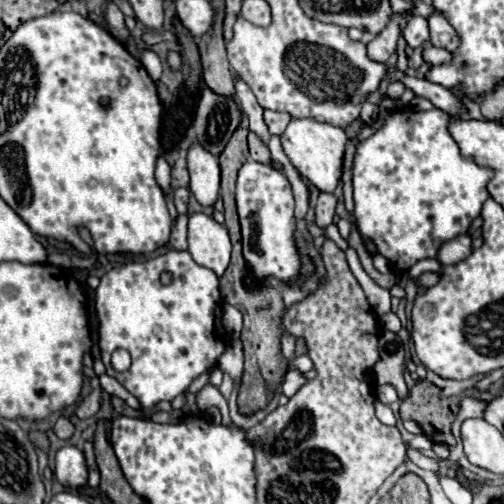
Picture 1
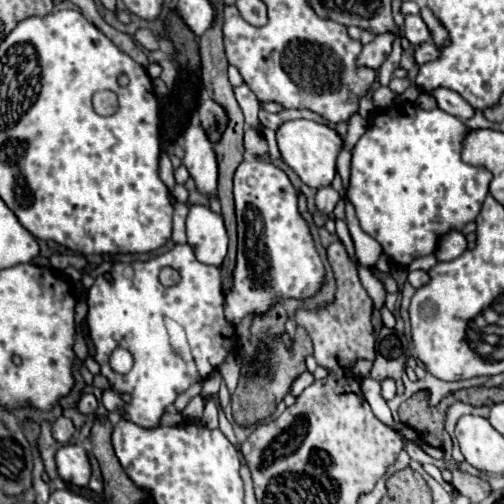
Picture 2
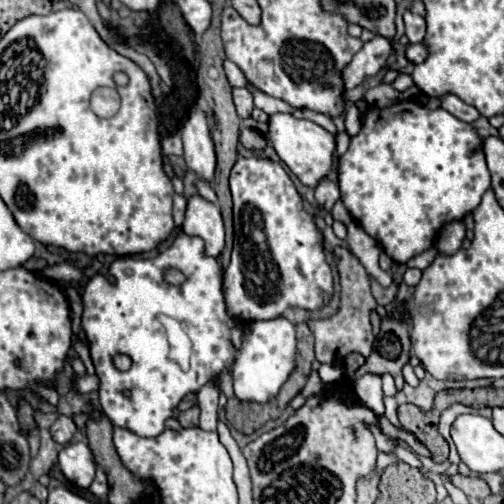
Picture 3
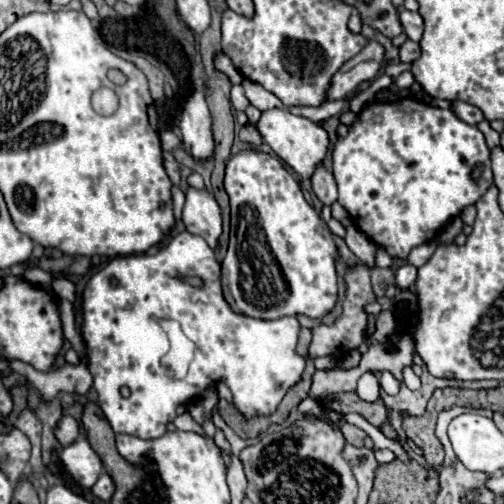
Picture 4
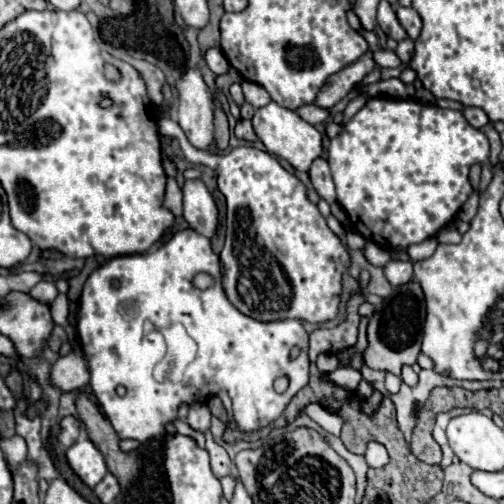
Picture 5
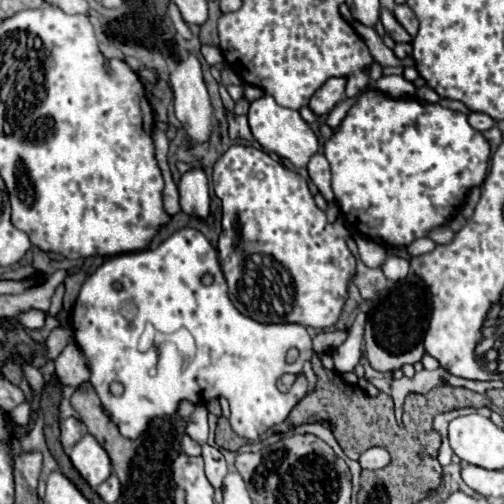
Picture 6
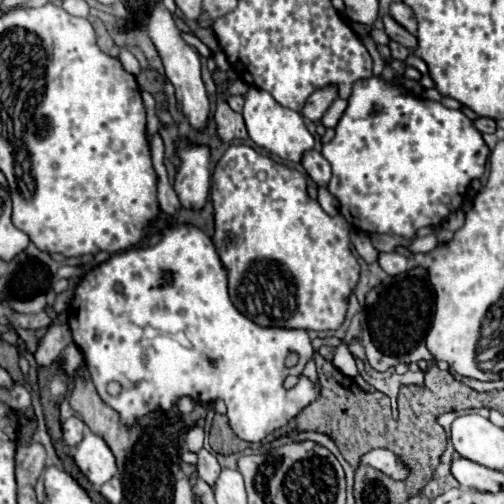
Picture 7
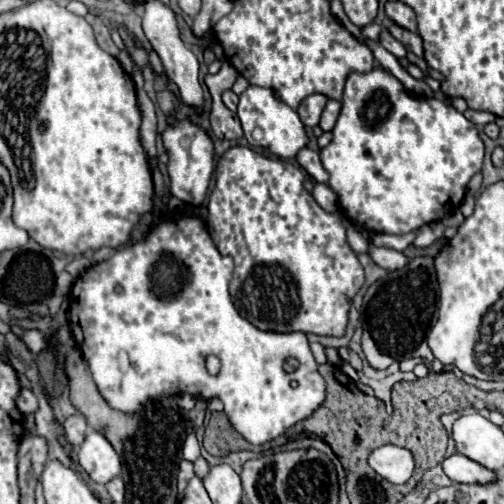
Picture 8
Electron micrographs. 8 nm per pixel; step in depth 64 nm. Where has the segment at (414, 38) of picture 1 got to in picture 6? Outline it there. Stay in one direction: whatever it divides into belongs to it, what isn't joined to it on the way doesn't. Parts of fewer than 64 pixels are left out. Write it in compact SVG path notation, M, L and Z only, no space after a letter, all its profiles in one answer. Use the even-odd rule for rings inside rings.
M396 4L392 12L394 12L396 20L406 28L406 32L408 32L410 36L416 36L416 32L418 32L418 20L416 20L414 12L412 12L406 4Z

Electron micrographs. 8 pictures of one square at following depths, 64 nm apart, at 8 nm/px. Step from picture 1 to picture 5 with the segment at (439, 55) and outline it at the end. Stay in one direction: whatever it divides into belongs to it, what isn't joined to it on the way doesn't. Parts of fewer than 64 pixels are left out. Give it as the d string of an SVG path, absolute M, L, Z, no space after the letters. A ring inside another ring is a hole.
M406 38L406 40L398 42L396 54L398 54L398 58L400 58L404 64L408 64L408 62L410 62L410 58L412 58L412 52L414 52L414 42L412 42L410 38Z

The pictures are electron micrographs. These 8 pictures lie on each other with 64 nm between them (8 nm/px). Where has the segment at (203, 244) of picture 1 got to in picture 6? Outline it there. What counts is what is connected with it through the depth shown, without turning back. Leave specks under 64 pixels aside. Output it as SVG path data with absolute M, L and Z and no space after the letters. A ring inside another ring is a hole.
M196 166L182 174L178 182L180 206L186 214L194 214L198 218L206 218L210 214L210 188L206 172Z

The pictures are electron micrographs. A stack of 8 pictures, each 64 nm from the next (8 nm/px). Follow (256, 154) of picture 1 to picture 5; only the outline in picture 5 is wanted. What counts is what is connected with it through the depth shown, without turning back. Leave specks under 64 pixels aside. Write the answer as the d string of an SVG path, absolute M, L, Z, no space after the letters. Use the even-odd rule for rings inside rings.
M240 120L240 122L236 124L236 128L234 128L234 134L236 134L236 138L242 138L242 140L250 140L250 142L256 140L256 134L254 134L254 130L252 130L250 120Z

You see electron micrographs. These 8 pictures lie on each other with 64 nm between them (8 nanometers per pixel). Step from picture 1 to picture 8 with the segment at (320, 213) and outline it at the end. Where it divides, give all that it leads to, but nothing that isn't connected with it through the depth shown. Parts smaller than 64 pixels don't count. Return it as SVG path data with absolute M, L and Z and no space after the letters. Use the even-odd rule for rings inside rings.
M302 148L298 154L296 154L296 160L298 164L316 180L316 182L328 182L328 172L322 168L322 162L320 162L320 156L318 152L310 150L310 148Z

